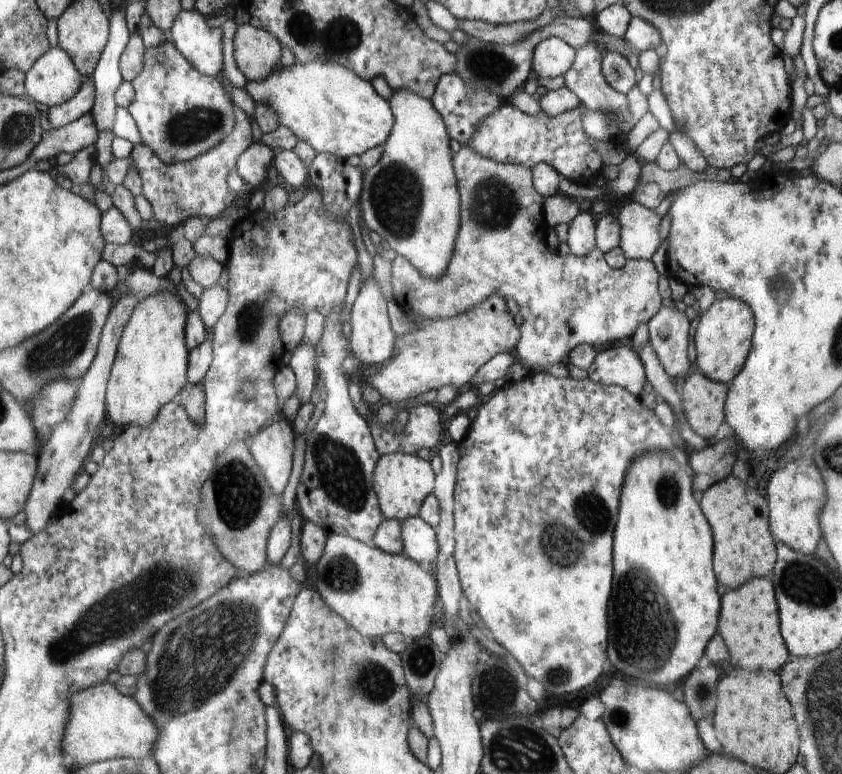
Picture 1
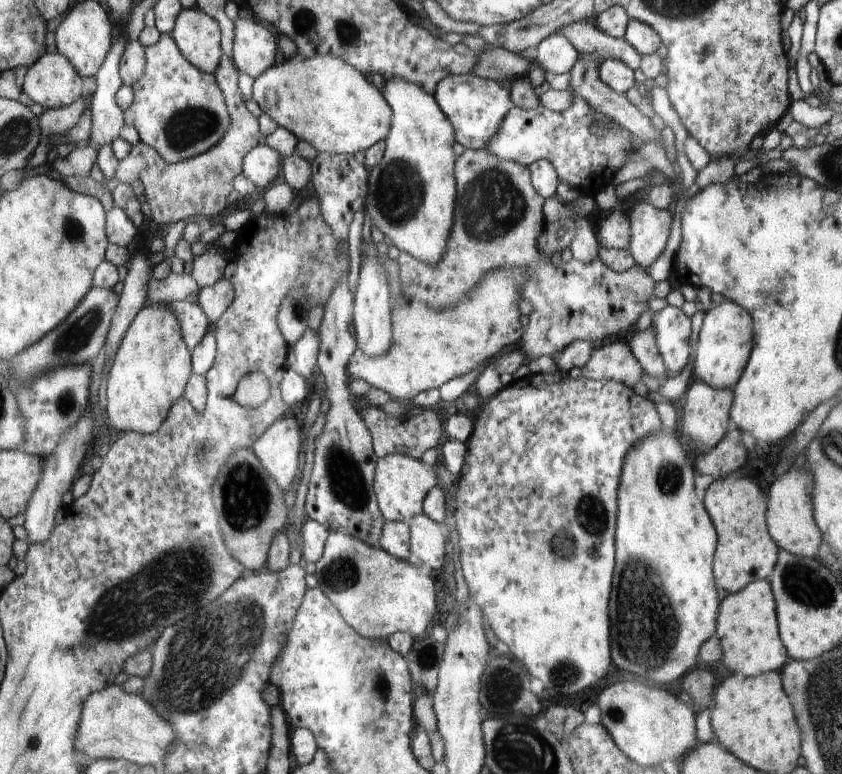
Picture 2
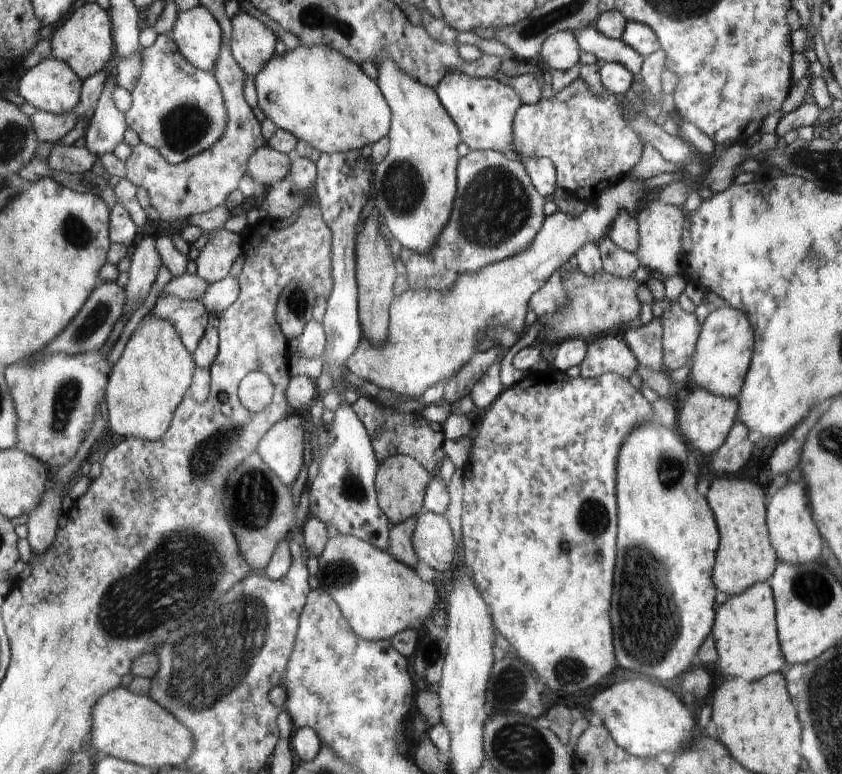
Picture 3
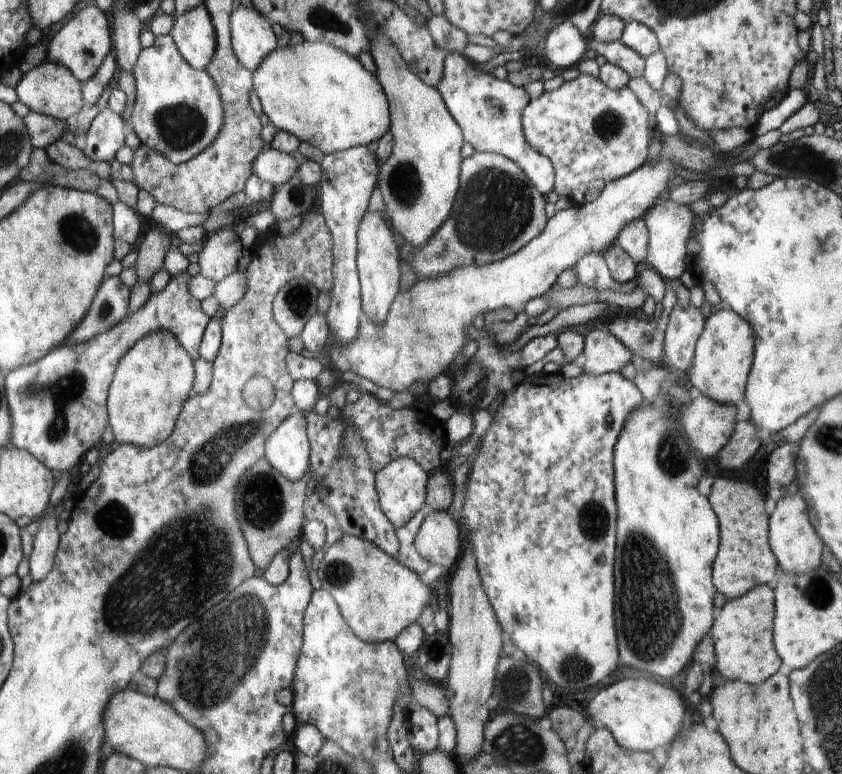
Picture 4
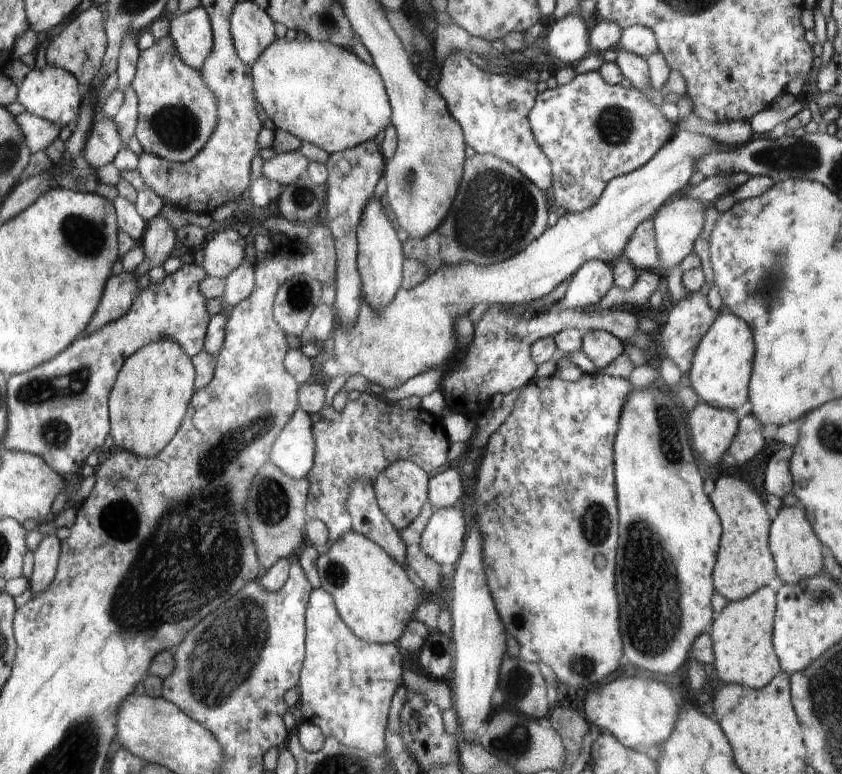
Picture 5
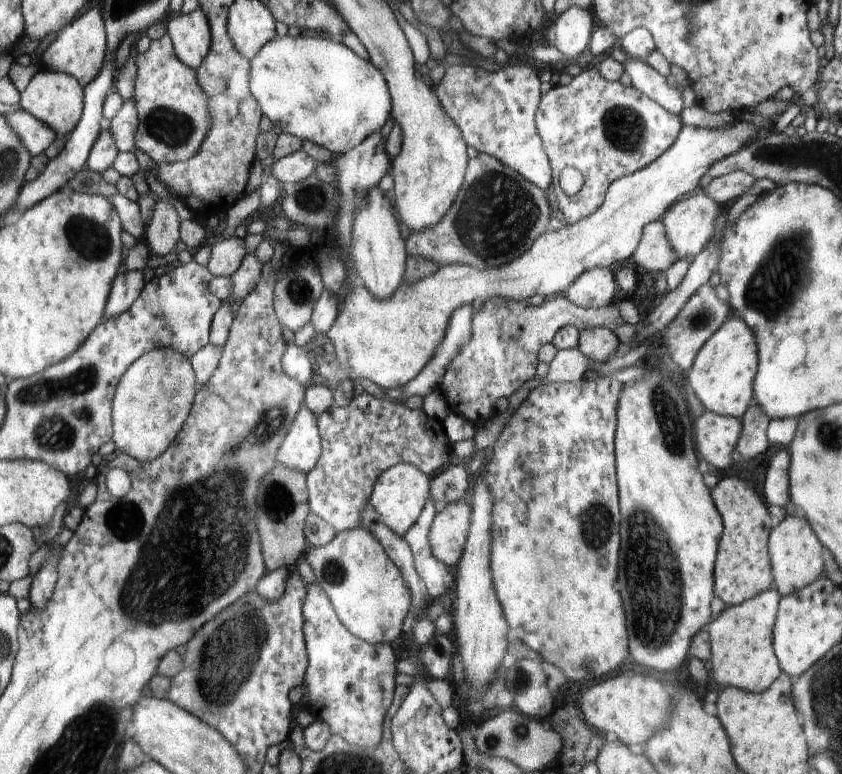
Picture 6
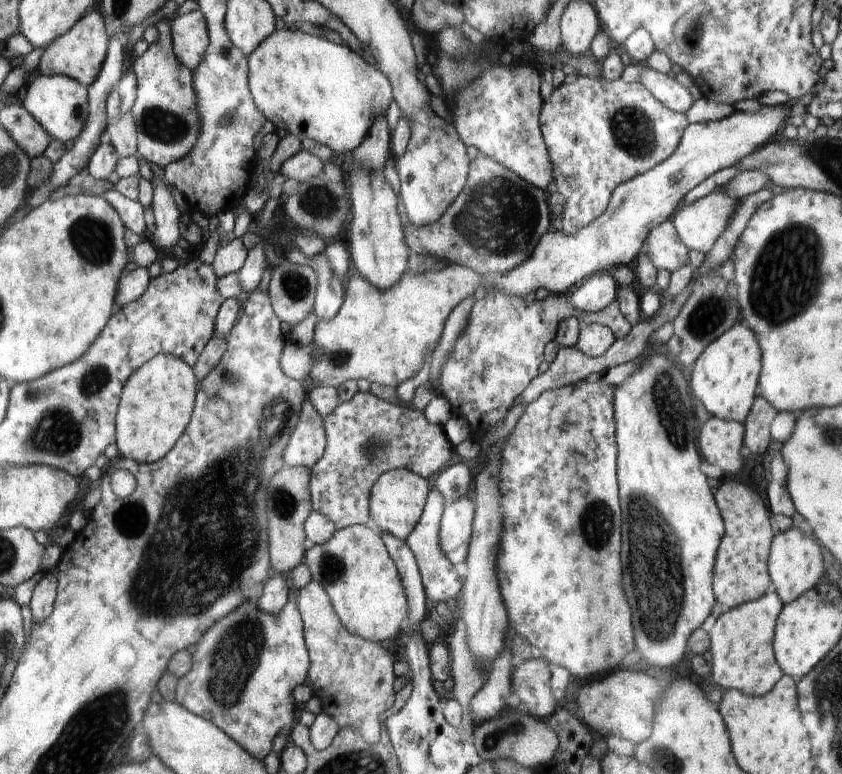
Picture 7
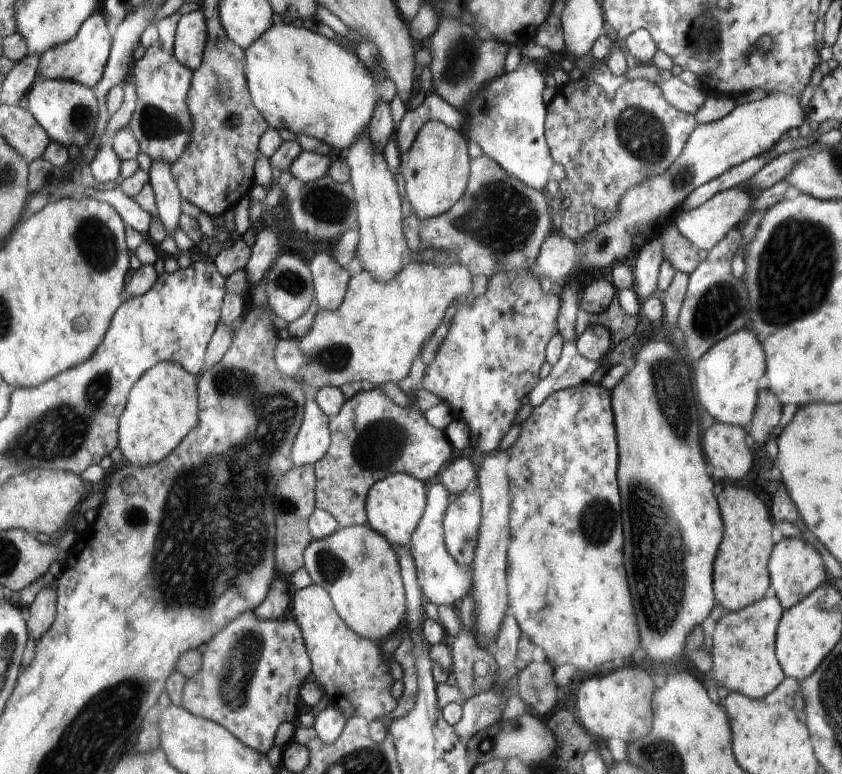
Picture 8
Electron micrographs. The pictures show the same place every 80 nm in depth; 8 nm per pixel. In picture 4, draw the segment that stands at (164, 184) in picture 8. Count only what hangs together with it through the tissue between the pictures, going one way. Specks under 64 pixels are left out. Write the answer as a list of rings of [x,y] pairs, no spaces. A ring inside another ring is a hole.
[[[158,228],[150,230],[143,237],[135,264],[139,283],[150,282],[152,275],[163,268],[164,256],[171,244],[170,237],[165,229],[162,232]]]

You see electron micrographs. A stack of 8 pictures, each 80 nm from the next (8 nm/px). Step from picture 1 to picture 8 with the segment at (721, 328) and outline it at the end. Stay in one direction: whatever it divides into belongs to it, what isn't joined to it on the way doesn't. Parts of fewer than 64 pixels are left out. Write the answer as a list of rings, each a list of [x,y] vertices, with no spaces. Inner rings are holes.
[[[748,328],[741,329],[716,343],[693,366],[698,405],[706,408],[718,423],[742,428],[750,424],[759,395],[758,380],[767,369],[765,352],[757,337]]]

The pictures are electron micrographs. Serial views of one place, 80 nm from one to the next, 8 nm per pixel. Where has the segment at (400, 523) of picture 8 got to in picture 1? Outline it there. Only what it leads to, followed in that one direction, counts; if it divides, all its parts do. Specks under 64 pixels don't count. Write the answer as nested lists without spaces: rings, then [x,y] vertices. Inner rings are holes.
[[[386,453],[377,460],[374,471],[374,488],[378,493],[378,504],[387,519],[405,521],[420,515],[422,503],[434,490],[436,476],[426,460],[410,453]]]

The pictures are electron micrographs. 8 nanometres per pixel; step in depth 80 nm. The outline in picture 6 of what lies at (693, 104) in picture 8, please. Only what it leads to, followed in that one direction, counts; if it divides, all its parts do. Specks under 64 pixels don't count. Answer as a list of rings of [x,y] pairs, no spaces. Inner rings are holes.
[[[629,58],[624,63],[625,72],[632,79],[632,86],[653,98],[662,108],[679,115],[682,110],[682,93],[678,86],[671,86],[657,70],[640,59]]]

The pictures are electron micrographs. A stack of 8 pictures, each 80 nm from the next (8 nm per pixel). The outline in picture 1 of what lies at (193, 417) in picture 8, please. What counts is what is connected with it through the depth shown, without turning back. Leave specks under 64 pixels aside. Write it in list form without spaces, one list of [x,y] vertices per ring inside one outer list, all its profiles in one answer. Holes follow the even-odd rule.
[[[172,294],[150,295],[131,312],[120,340],[120,348],[110,372],[105,392],[105,410],[112,422],[120,426],[148,426],[160,409],[178,396],[185,387],[188,364],[188,346],[184,346],[186,308]]]

